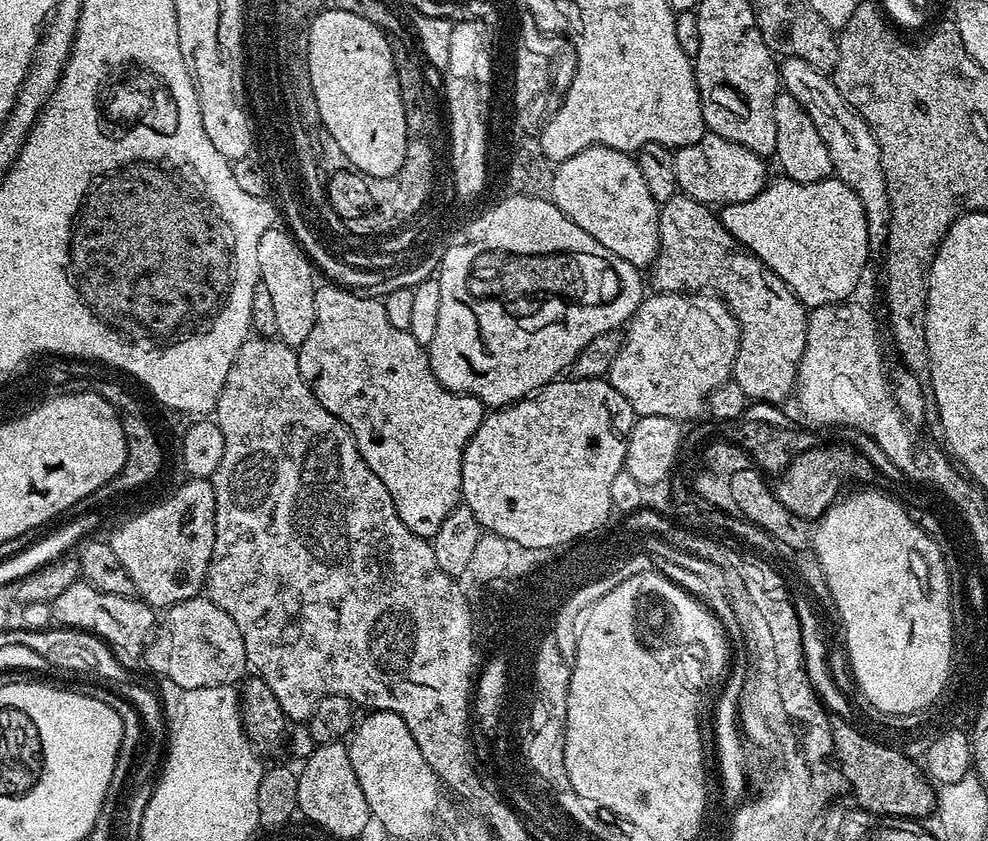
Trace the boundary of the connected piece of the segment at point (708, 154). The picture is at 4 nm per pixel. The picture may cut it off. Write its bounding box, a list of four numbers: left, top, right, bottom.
[674,134,769,206]

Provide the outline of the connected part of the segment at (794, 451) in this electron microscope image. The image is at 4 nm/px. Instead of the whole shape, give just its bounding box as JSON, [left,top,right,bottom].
[723,402,814,474]

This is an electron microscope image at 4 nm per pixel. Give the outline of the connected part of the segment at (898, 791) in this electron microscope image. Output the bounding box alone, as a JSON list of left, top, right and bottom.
[831,713,937,820]

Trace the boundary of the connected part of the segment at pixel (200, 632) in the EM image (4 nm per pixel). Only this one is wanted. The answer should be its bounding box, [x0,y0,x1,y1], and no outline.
[142,596,249,691]

